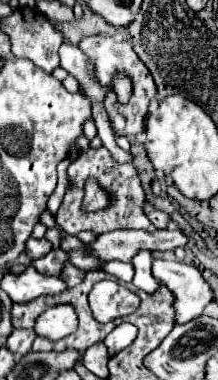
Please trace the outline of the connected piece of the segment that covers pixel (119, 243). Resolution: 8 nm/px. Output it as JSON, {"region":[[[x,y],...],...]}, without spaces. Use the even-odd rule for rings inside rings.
{"region":[[[114,230],[96,238],[96,242],[88,244],[88,248],[102,260],[122,260],[130,262],[130,258],[138,250],[174,250],[176,246],[186,246],[188,236],[182,230]]]}

